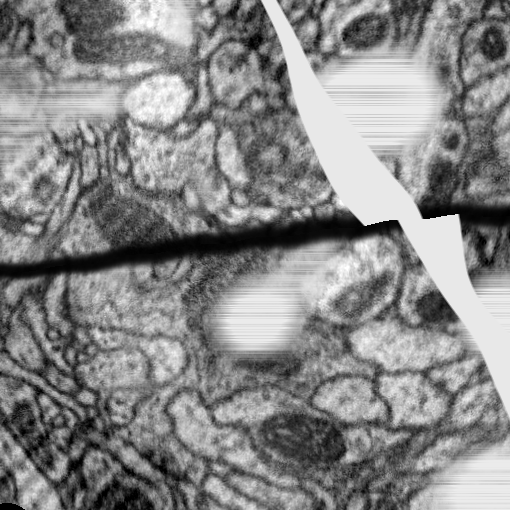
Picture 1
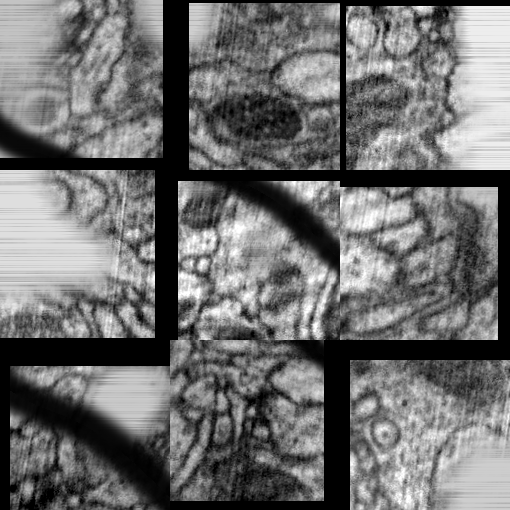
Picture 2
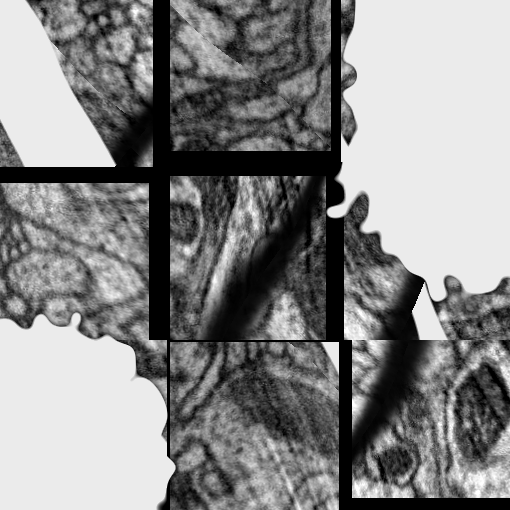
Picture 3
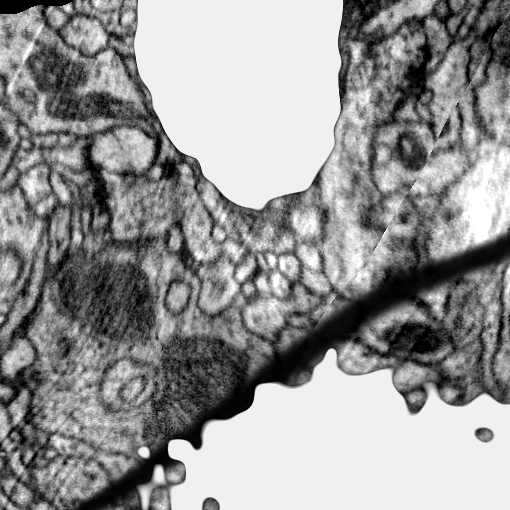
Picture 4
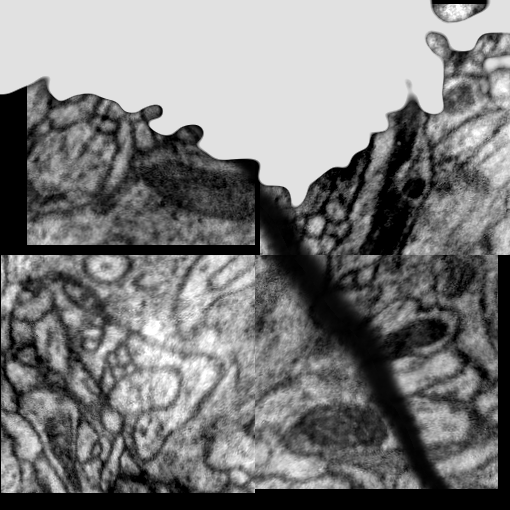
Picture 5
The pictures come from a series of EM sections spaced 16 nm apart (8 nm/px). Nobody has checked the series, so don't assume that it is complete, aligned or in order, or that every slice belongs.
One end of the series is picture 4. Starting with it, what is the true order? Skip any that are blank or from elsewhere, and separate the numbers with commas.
4, 1, 3, 2, 5

